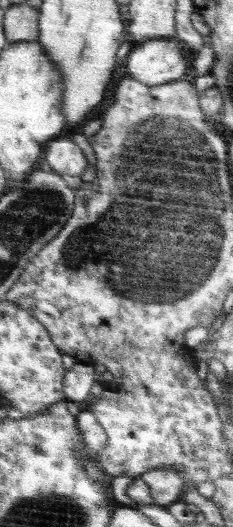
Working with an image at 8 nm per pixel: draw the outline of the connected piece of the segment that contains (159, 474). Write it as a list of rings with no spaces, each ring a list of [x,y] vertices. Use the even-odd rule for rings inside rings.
[[[157,468],[142,474],[142,481],[149,486],[153,497],[153,505],[168,507],[181,499],[183,490],[187,488],[184,478],[170,468]]]

